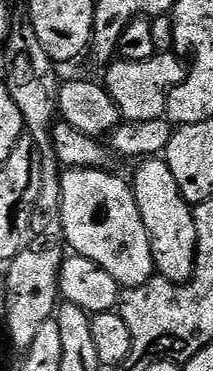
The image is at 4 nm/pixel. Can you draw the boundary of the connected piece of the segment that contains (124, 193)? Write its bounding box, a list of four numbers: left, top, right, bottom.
[60,169,156,289]

